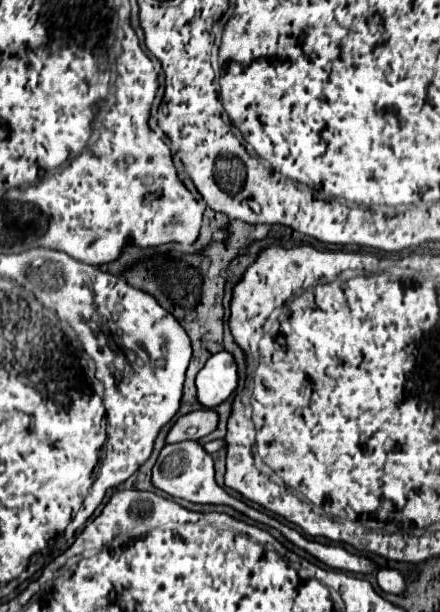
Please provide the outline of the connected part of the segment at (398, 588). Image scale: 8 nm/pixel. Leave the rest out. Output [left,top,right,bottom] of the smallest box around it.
[378,568,406,596]

